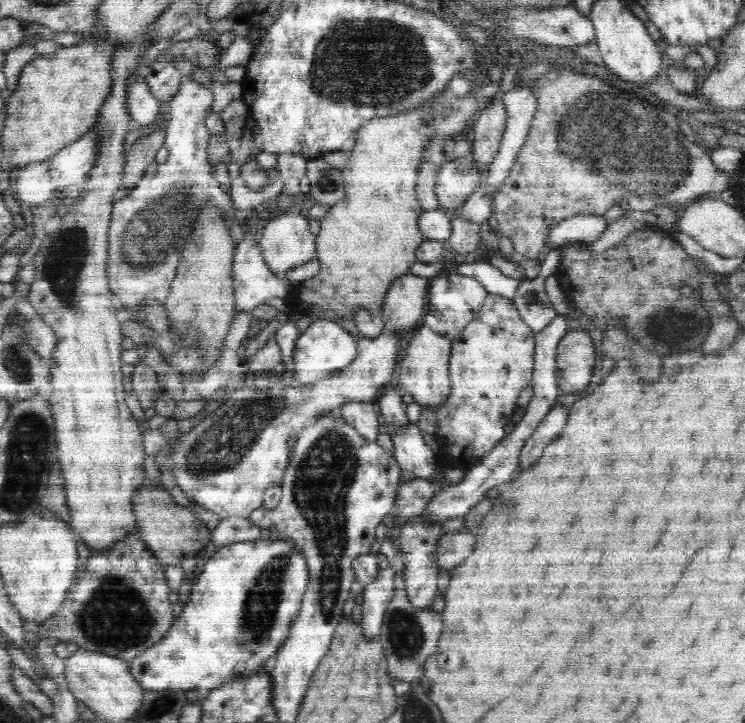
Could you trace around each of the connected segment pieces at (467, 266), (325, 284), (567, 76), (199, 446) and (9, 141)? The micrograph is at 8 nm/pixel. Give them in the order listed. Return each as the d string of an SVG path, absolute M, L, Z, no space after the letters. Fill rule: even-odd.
M483 261L463 262L458 267L458 274L476 278L488 293L512 300L516 296L516 290L520 283L520 280L505 276L491 263Z
M444 90L444 94L440 94L434 101L420 105L411 112L376 117L359 128L355 145L349 152L347 166L343 170L344 198L331 206L320 220L321 229L316 239L316 258L320 263L320 272L308 280L294 284L292 298L287 298L286 301L299 313L291 315L302 315L304 311L304 314L309 315L309 311L318 311L318 319L336 320L335 317L354 318L356 310L380 314L390 285L399 276L410 272L411 266L417 261L417 246L426 240L418 227L418 218L424 209L415 191L416 178L423 164L422 150L429 140L444 140L462 134L471 126L470 121L476 110L478 100L472 93L458 98L452 94L447 95Z
M554 70L542 77L536 84L533 83L530 87L532 88L534 97L536 97L536 101L538 101L537 109L524 144L520 152L518 152L516 163L512 166L508 178L504 180L504 184L500 186L494 196L492 214L499 222L500 232L504 233L512 242L515 252L523 254L528 260L536 260L542 254L544 246L548 244L550 228L556 222L562 222L566 218L574 218L578 214L597 214L598 216L604 216L618 202L626 202L630 206L630 210L640 210L640 212L652 212L656 206L664 206L664 204L674 204L684 208L696 198L709 196L710 194L717 195L722 191L728 190L729 179L727 178L727 174L723 174L721 170L718 170L717 166L716 170L704 170L704 166L710 168L710 166L714 166L715 162L712 161L711 156L706 153L706 150L690 142L688 134L680 131L680 122L674 122L676 120L676 114L666 110L669 102L657 97L647 87L640 87L638 84L621 80L615 81L613 79L612 82L617 88L608 86L606 82L602 82L598 77L578 74L574 71Z
M401 330L384 331L373 339L359 336L356 358L340 373L325 378L312 385L300 384L295 376L289 381L278 379L271 381L267 392L232 386L230 400L222 400L224 404L210 416L194 426L189 432L181 434L175 447L168 455L170 458L170 474L174 476L180 490L187 494L188 501L198 504L200 508L213 512L222 519L243 517L249 519L251 513L262 507L264 492L272 486L279 486L283 480L288 458L288 438L298 435L310 422L316 420L316 414L324 414L324 410L336 410L351 402L374 402L384 389L395 384L398 376L396 352L400 344Z
M86 42L70 48L60 48L52 55L37 57L32 60L18 78L18 87L10 92L5 102L6 119L1 132L3 150L2 160L6 160L14 172L30 163L52 159L57 152L78 140L94 127L97 114L110 96L112 90L112 50L106 42Z

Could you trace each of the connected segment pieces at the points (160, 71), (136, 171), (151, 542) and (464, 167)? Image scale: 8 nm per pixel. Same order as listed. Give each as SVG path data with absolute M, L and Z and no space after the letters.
M156 60L146 66L143 75L158 103L169 104L178 94L182 84L181 73L173 62Z
M157 128L149 135L138 137L125 154L125 168L122 184L126 190L132 190L151 163L155 163L158 150L165 144L165 128Z
M142 485L142 488L136 490L132 496L133 512L137 529L140 532L140 540L147 544L147 548L158 558L160 564L179 566L183 560L194 556L206 542L210 541L208 539L211 536L210 530L190 524L188 522L190 516L184 512L188 508L180 508L172 500L170 492Z
M472 154L438 168L436 195L440 209L444 212L462 206L481 182L480 173L472 161Z

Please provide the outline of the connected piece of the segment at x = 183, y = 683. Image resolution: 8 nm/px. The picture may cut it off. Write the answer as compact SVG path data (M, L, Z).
M283 537L237 542L216 550L209 558L191 588L184 612L175 619L167 636L140 654L140 658L129 660L129 670L144 692L153 690L214 690L222 682L237 675L252 674L254 670L275 667L277 652L288 639L292 622L296 622L308 580L308 567L303 553L294 541Z

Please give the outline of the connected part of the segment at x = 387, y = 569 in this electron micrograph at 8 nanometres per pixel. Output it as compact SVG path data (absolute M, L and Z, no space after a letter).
M378 551L375 554L380 563L379 577L363 588L363 614L360 627L369 640L378 640L384 615L394 596L394 573L396 567Z

